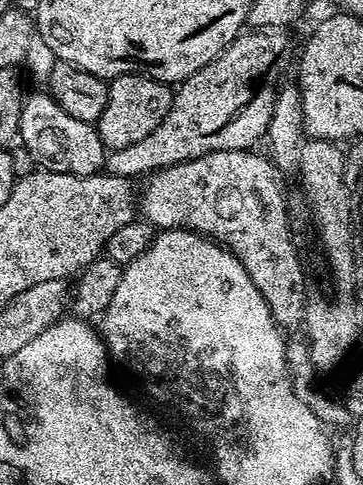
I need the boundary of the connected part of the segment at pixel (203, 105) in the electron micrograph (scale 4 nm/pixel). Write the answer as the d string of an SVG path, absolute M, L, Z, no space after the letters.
M243 31L222 49L201 71L186 77L174 90L171 106L165 119L141 143L129 143L129 147L110 150L106 154L106 172L112 177L142 178L156 169L164 169L194 157L209 155L213 151L234 149L254 150L255 145L267 136L267 128L274 113L274 101L278 95L283 72L287 69L287 36L283 31Z

